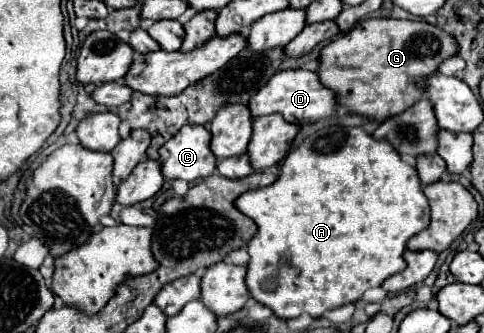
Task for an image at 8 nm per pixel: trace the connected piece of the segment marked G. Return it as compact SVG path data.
M363 19L351 31L323 47L317 73L321 83L337 93L339 105L381 123L419 101L423 97L419 83L437 73L439 65L453 55L457 55L455 39L431 23Z

